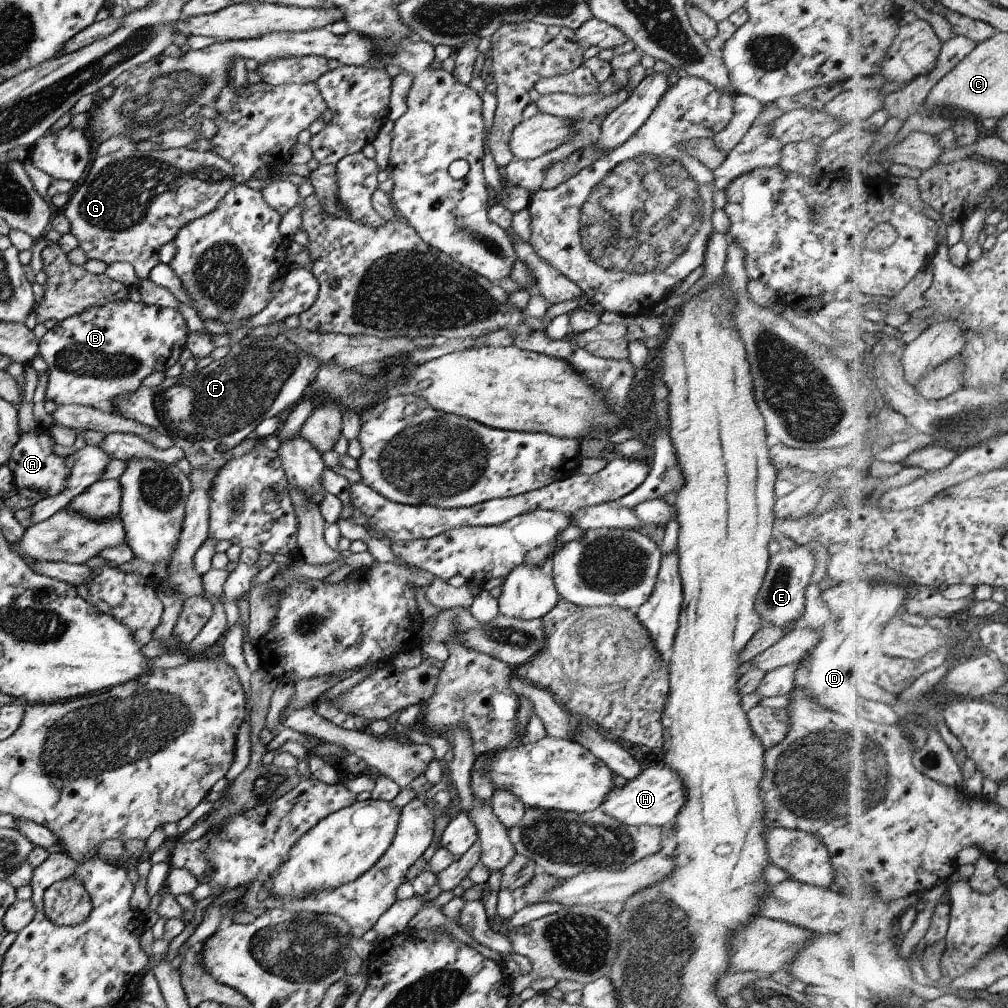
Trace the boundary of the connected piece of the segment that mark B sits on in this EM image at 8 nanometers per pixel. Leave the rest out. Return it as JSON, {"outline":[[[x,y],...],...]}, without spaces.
{"outline":[[[119,299],[72,314],[47,329],[38,340],[38,355],[46,362],[49,373],[44,402],[49,400],[57,407],[72,404],[93,406],[101,400],[109,400],[112,404],[115,397],[122,397],[139,389],[145,376],[173,366],[185,348],[188,333],[185,321],[175,309],[147,305],[143,301]]]}

